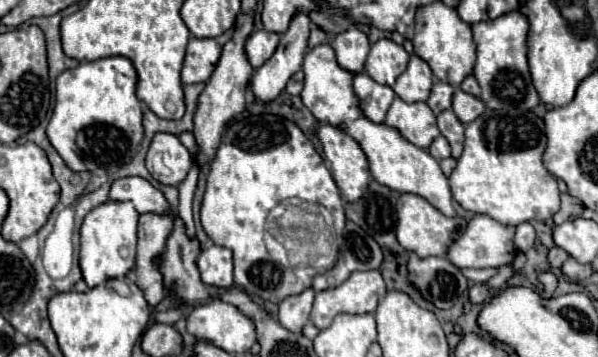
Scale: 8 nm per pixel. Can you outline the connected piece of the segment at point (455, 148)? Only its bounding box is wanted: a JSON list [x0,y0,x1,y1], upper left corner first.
[438,109,464,157]

